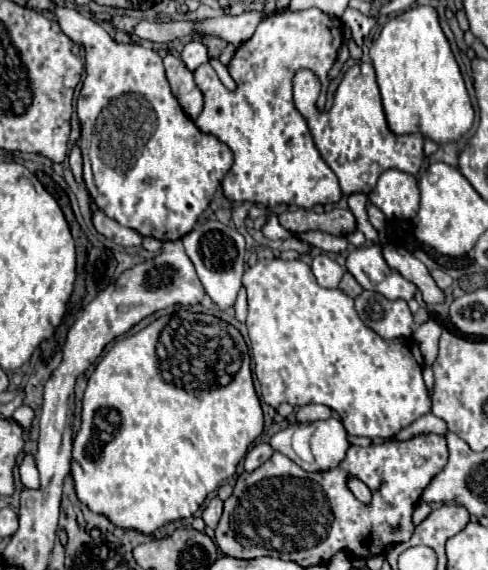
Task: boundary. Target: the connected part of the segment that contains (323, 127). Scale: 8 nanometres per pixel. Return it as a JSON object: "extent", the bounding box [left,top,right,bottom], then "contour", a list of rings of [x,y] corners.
{"extent":[301,61,425,195],"contour":[[[357,61],[345,73],[341,85],[335,91],[335,101],[329,111],[319,113],[317,109],[307,109],[305,103],[301,105],[301,113],[309,121],[309,129],[313,133],[315,145],[327,165],[339,179],[343,195],[353,193],[369,193],[379,175],[387,169],[401,169],[411,175],[419,173],[419,165],[425,159],[423,153],[423,135],[409,133],[409,135],[395,135],[385,119],[385,111],[381,107],[381,95],[375,81],[375,69],[371,63]]]}

